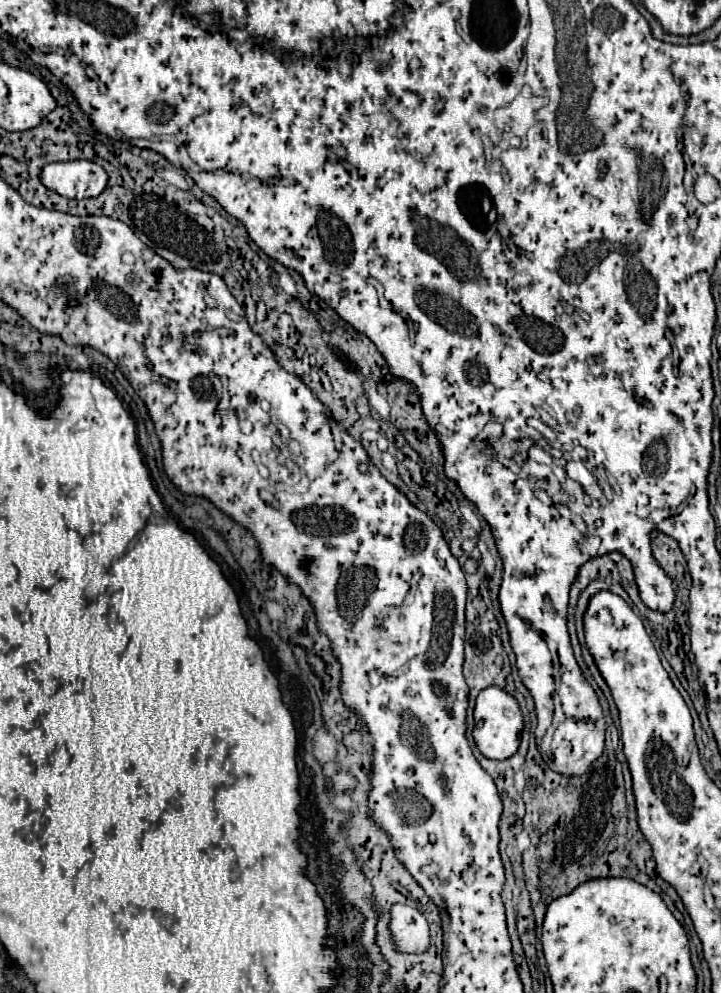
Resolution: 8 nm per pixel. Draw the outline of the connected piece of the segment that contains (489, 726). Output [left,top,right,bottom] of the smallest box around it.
[473,686,523,760]

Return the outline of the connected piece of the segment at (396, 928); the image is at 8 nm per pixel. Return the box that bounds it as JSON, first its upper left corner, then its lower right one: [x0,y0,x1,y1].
[389,904,429,954]

